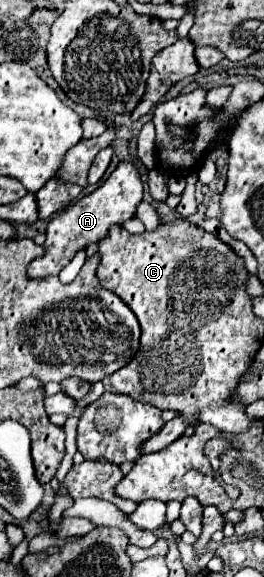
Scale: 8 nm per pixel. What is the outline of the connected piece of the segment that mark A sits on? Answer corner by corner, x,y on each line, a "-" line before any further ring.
130,161
118,163
112,175
92,193
82,197
80,201
66,207
62,213
56,213
46,229
44,241
44,255
28,265
28,277
40,279
48,275
58,275
62,267
66,267
74,255
86,249
92,243
102,241
108,235
108,229
114,225
124,225
128,219
136,217
138,203
142,201
142,181
136,171
136,165

